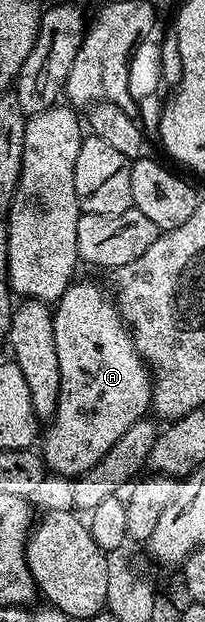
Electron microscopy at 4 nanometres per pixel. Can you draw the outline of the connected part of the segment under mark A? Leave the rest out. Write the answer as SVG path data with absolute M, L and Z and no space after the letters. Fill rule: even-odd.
M72 281L71 287L59 297L53 313L53 336L57 344L57 360L61 364L61 392L54 418L50 419L47 435L42 435L43 465L55 474L64 474L67 480L83 475L120 440L135 421L148 413L151 405L152 377L147 363L137 352L135 339L112 295L95 282Z

